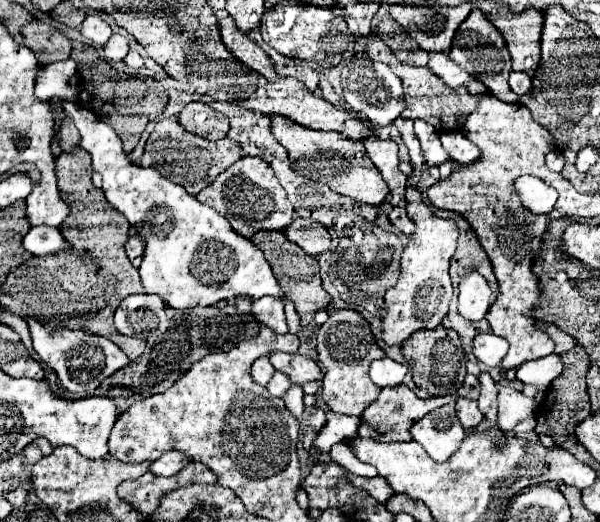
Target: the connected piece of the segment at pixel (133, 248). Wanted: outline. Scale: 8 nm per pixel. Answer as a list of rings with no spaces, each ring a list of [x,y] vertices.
[[[139,235],[129,237],[127,243],[125,243],[125,251],[127,251],[127,257],[129,257],[129,259],[141,257],[141,255],[143,255],[143,239],[141,239]]]

